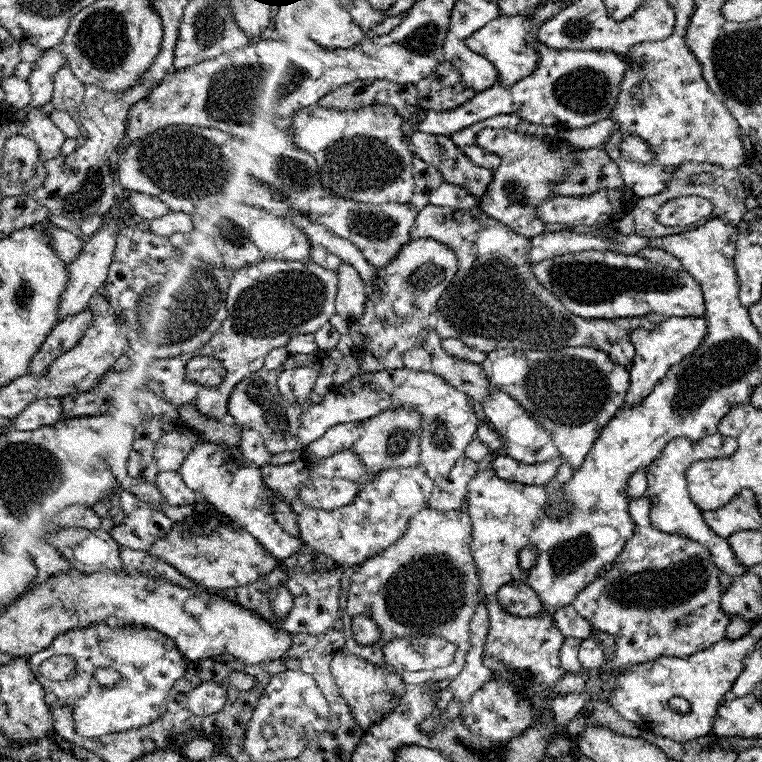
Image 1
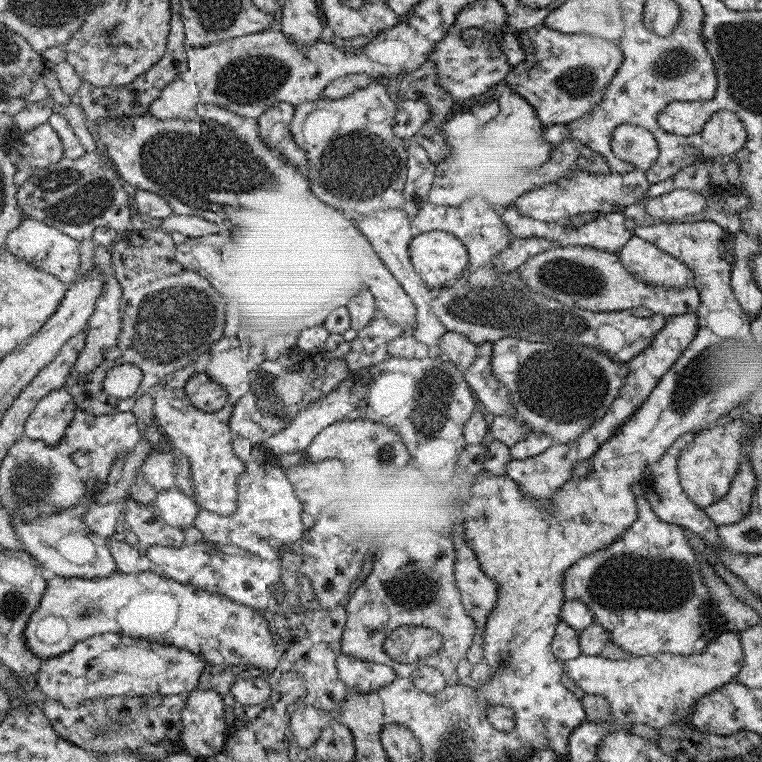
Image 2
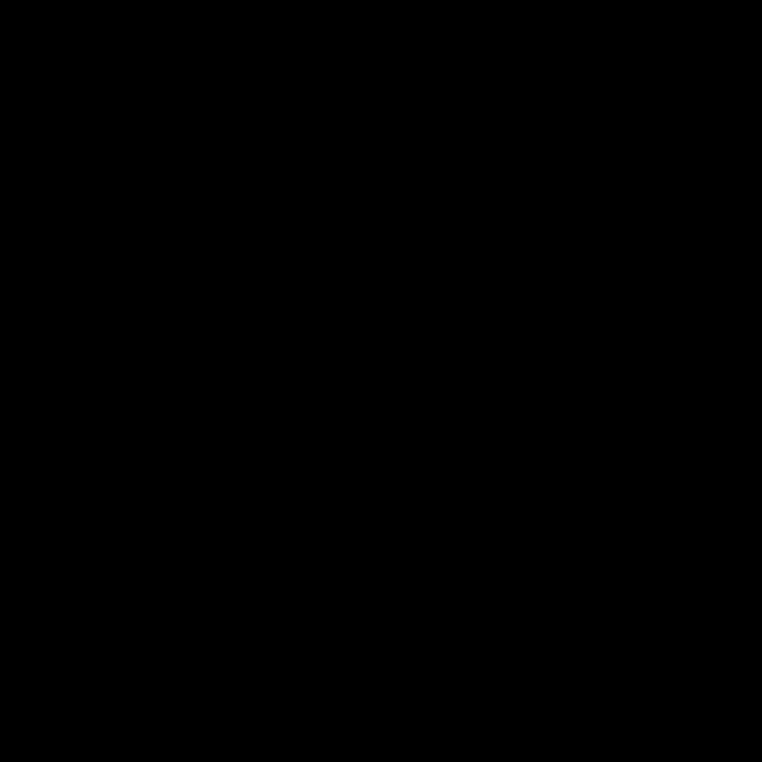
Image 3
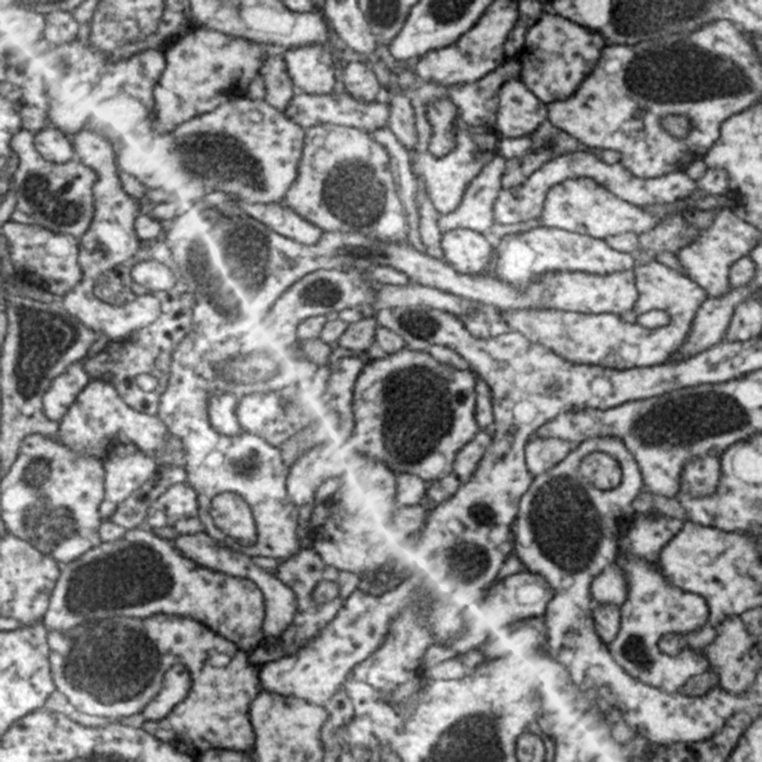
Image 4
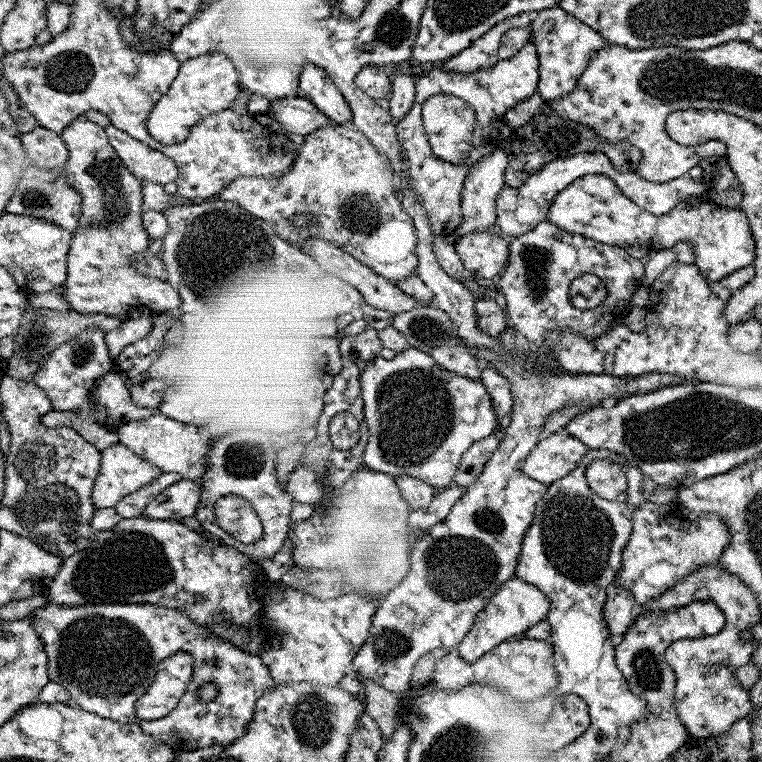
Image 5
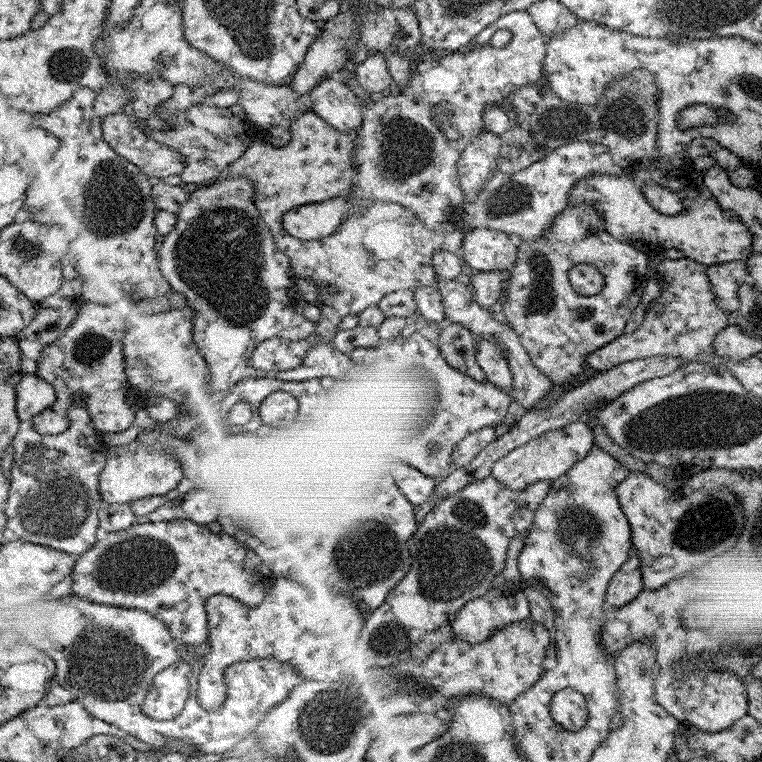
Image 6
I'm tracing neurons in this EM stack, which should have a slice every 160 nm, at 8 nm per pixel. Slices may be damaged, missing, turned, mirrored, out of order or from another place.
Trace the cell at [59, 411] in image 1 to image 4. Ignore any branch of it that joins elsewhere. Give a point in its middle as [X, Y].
[66, 389]

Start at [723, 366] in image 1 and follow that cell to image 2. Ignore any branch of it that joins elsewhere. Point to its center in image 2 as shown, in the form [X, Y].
[526, 552]

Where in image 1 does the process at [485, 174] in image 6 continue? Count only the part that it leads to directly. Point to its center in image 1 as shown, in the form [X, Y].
[496, 302]

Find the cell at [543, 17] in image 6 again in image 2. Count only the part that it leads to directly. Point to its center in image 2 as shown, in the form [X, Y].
[564, 76]

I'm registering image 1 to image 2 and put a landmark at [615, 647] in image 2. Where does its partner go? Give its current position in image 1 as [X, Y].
[620, 652]

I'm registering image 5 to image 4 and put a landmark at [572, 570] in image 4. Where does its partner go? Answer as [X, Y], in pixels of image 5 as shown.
[577, 576]

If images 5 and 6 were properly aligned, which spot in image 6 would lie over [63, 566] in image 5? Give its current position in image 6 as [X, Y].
[67, 572]

